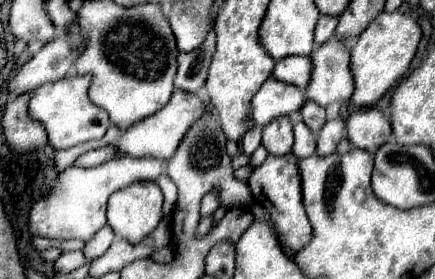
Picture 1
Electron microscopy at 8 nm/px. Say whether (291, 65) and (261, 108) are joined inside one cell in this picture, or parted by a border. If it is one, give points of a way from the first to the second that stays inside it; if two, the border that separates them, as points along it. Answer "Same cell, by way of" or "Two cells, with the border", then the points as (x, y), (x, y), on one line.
Two cells, with the border (272, 75), (273, 77), (275, 77), (276, 80), (284, 81), (288, 84), (293, 84), (298, 86), (298, 88), (303, 89)

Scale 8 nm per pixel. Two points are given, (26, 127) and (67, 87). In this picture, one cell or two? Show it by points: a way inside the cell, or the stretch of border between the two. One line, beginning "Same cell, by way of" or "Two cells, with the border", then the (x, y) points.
Two cells, with the border (33, 92), (32, 99), (29, 103), (29, 111), (33, 119), (39, 120), (45, 126), (45, 131), (47, 132), (47, 137), (49, 138), (48, 146)

